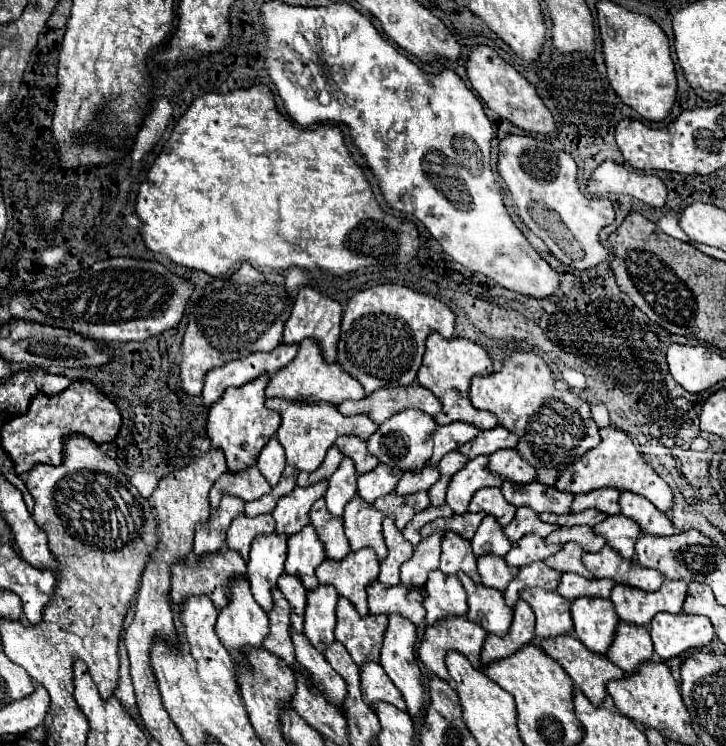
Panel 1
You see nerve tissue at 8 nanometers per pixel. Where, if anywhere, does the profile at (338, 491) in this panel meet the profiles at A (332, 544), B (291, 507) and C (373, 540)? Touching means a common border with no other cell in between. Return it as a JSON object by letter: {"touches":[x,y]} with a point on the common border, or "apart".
{"A":{"touches":[329,511]},"B":{"touches":[326,488]},"C":{"touches":[345,505]}}

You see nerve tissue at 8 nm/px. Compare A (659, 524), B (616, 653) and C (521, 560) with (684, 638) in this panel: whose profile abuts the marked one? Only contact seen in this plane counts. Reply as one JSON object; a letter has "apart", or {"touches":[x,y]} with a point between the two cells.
{"A":"apart","B":{"touches":[650,638]},"C":"apart"}

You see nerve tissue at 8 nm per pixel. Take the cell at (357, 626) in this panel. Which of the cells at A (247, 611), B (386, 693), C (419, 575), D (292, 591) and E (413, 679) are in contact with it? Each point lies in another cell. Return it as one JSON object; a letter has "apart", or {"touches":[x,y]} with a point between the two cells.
{"A":"apart","B":{"touches":[368,662]},"C":"apart","D":"apart","E":{"touches":[382,639]}}

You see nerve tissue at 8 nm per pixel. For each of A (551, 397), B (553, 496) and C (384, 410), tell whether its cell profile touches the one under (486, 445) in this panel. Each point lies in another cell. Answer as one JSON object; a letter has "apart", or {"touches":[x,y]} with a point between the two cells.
{"A":{"touches":[511,433]},"B":"apart","C":"apart"}

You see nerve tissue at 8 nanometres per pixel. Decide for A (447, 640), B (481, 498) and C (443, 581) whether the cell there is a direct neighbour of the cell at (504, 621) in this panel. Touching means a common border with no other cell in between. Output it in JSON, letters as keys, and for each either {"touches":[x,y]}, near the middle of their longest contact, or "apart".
{"A":{"touches":[476,624]},"B":"apart","C":{"touches":[465,593]}}

